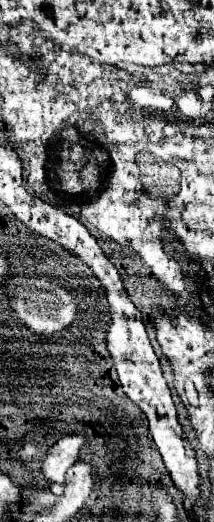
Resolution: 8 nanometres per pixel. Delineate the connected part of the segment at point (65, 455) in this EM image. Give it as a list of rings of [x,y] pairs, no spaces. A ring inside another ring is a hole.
[[[63,436],[59,438],[51,448],[49,452],[45,454],[43,462],[41,462],[41,470],[43,470],[43,476],[47,482],[51,484],[61,484],[65,478],[65,472],[67,468],[77,462],[77,454],[81,450],[81,446],[85,444],[85,438],[83,436]]]

